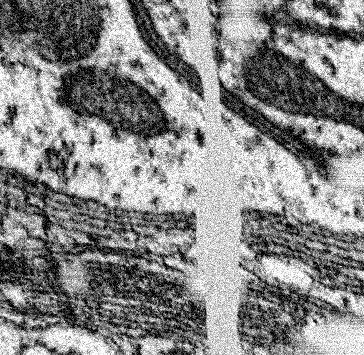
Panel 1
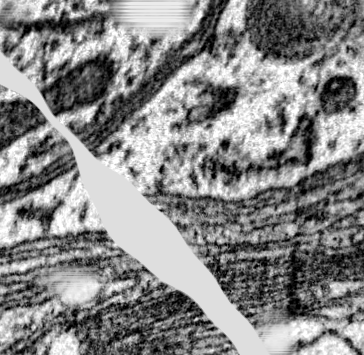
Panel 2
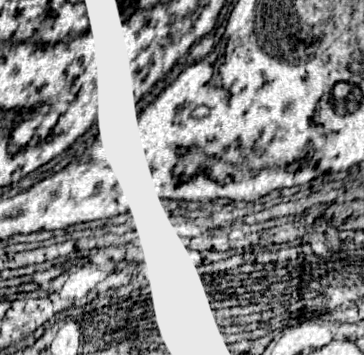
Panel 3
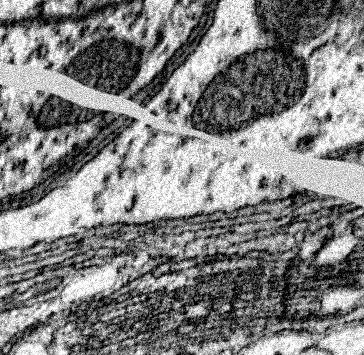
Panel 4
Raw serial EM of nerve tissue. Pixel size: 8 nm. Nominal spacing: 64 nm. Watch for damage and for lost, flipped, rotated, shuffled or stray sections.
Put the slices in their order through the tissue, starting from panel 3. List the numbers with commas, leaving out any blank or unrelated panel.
3, 2, 1, 4

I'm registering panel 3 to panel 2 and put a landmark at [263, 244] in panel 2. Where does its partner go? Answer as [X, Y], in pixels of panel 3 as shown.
[272, 244]

